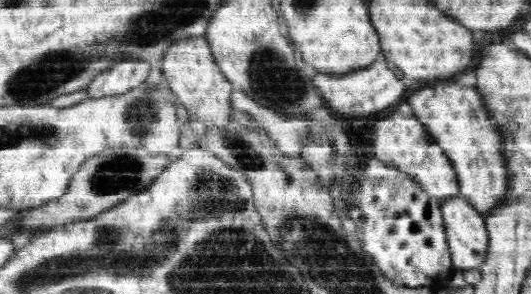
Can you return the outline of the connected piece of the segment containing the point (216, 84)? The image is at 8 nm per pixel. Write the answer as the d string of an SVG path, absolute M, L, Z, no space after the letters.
M203 36L175 41L159 61L169 88L192 114L207 127L225 128L232 120L231 95L234 87L215 63L209 42Z

